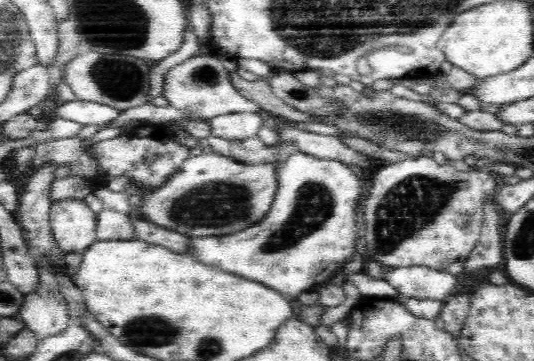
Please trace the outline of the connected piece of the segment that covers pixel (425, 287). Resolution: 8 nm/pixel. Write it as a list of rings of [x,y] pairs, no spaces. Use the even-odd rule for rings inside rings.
[[[427,266],[383,268],[384,282],[399,290],[400,296],[415,299],[438,299],[445,302],[455,294],[457,276]]]

